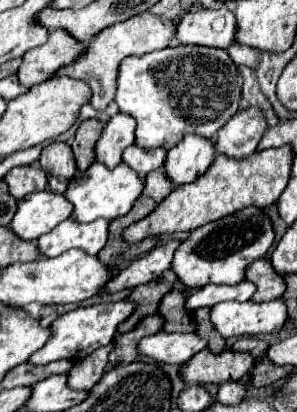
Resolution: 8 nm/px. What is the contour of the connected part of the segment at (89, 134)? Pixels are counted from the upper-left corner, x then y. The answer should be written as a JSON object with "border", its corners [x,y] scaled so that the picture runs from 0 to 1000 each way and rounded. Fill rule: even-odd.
{"border":[[[293,289],[266,303],[239,357],[246,357],[253,391],[259,391],[259,405],[273,420],[286,410],[300,410],[300,400],[320,391],[313,362],[320,362],[327,337],[340,333],[340,323],[347,323],[347,299],[333,289]]]}

